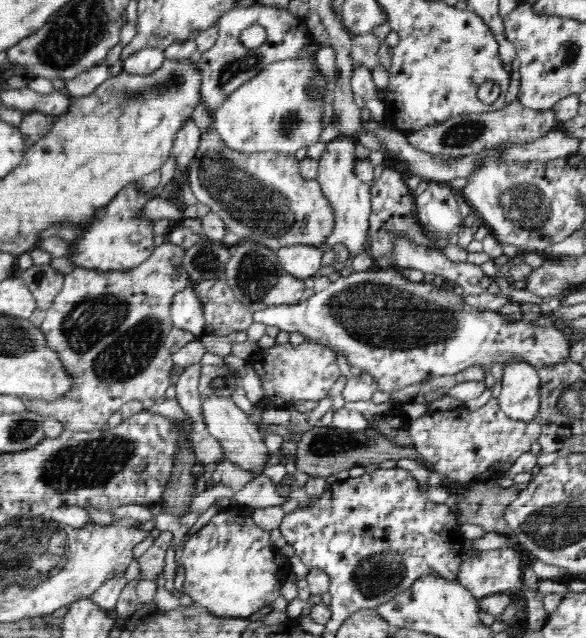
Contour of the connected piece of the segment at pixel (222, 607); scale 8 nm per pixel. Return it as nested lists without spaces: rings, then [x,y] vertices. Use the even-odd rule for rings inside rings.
[[[244,506],[219,511],[186,541],[180,556],[185,572],[181,590],[192,598],[194,604],[203,606],[217,617],[247,619],[264,606],[270,606],[280,596],[282,585],[290,573],[289,559],[280,558],[280,553],[270,540],[270,531],[256,526],[251,513]]]

